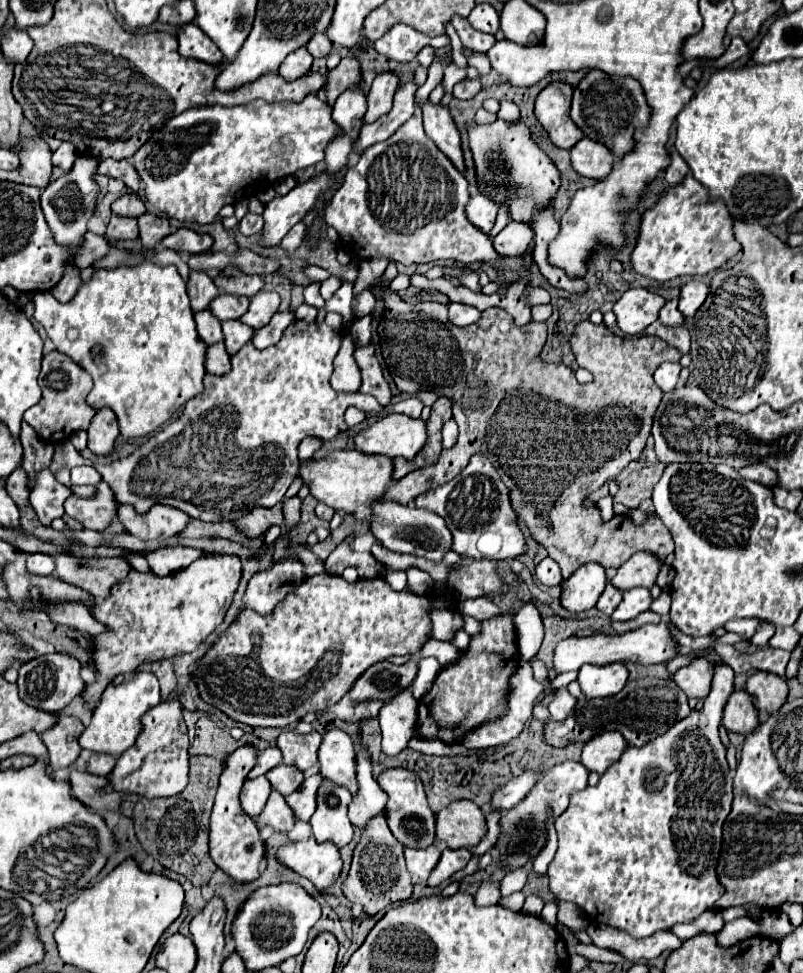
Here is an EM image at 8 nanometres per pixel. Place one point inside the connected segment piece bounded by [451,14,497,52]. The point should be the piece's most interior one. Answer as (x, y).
(472, 38)

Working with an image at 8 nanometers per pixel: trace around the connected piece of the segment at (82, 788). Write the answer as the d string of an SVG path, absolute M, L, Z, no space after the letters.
M73 770L69 780L71 780L71 790L75 798L79 798L89 808L99 812L121 812L121 794L113 790L105 792L109 784L107 778Z

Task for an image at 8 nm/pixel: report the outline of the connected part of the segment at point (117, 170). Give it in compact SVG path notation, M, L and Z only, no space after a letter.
M105 158L99 162L97 174L105 174L111 178L119 178L127 184L129 190L139 190L141 186L141 178L137 174L137 170L133 168L133 164L129 160L113 160L113 158Z

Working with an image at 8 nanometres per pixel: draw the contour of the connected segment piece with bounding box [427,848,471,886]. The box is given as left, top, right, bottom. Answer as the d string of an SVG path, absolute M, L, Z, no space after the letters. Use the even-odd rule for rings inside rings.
M445 848L443 854L441 854L441 860L439 860L439 864L433 868L427 884L429 884L429 886L439 886L439 884L443 884L443 882L449 880L457 870L465 868L469 860L471 860L471 852L469 852L467 848L461 848L461 850L449 850L449 848Z

